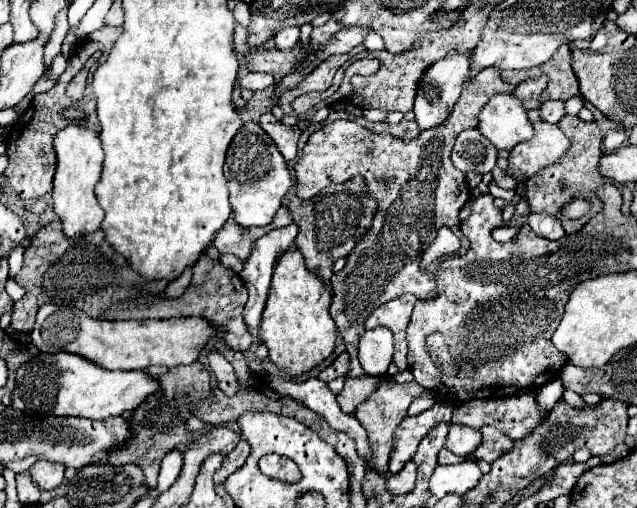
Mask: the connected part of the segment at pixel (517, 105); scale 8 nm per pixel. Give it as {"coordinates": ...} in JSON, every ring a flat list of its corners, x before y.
{"coordinates":[[496,95,494,99,490,99,490,103,482,109,480,113,480,125,478,125,480,133,486,135,486,139,496,147,496,149,512,149,522,141,532,139,532,123,528,121,528,111,522,107,520,99,516,99,514,95]]}

